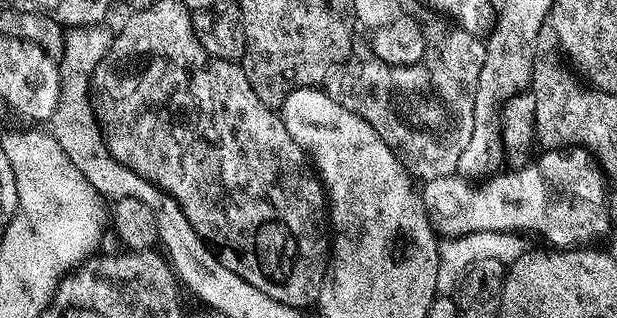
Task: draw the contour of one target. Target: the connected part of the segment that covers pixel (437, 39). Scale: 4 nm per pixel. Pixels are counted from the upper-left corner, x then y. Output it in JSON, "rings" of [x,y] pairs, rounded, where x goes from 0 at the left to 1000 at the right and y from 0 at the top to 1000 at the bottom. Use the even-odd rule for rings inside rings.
{"rings":[[[726,72],[692,101],[690,154],[676,198],[656,211],[632,204],[614,186],[601,145],[579,145],[551,208],[532,233],[528,252],[532,299],[541,318],[548,318],[554,343],[567,343],[567,355],[585,362],[606,406],[606,418],[613,418],[613,431],[626,443],[629,465],[642,478],[648,516],[674,569],[741,547],[739,522],[762,443],[765,415],[771,270],[781,230],[781,204],[788,192],[791,142],[780,113],[763,110],[750,85]]]}

